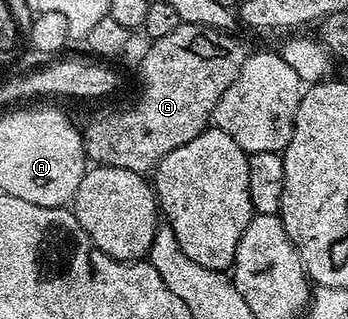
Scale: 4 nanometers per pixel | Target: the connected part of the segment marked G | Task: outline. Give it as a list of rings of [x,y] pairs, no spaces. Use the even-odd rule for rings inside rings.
[[[179,22],[178,27],[168,32],[168,36],[153,39],[142,58],[142,67],[138,70],[138,78],[142,81],[138,99],[127,110],[94,118],[84,126],[82,143],[87,159],[99,166],[124,168],[145,175],[157,168],[168,152],[176,152],[180,144],[188,144],[188,140],[200,136],[200,132],[211,125],[220,96],[228,92],[228,84],[232,84],[232,80],[240,76],[240,68],[244,68],[248,47],[236,35],[234,32],[208,28],[204,24]]]

